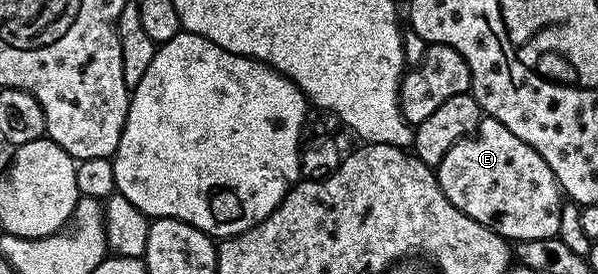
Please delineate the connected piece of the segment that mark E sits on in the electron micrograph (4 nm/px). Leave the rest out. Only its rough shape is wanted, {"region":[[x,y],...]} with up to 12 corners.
{"region":[[482,117],[435,167],[447,200],[510,243],[558,237],[535,148]]}

